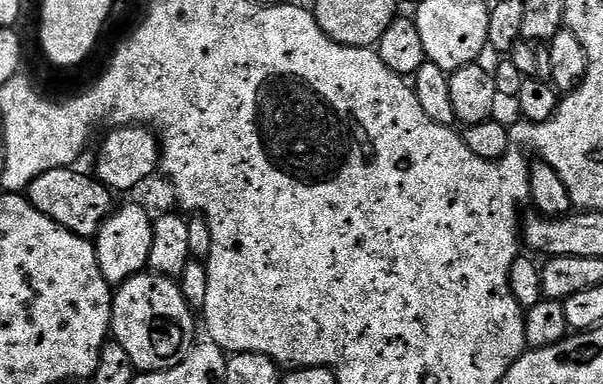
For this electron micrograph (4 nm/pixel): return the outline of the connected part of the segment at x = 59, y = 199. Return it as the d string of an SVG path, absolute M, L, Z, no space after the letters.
M75 167L49 169L49 173L41 173L41 177L27 186L25 197L37 210L57 221L57 225L69 229L69 233L91 239L98 235L101 225L112 213L113 192L98 179L87 175L82 175Z

